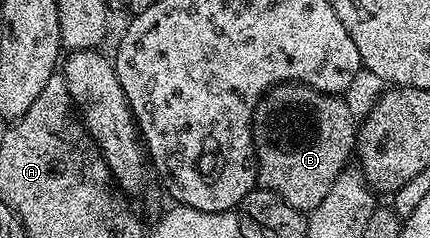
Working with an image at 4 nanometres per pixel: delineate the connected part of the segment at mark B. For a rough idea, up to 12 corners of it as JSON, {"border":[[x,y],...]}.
{"border":[[276,84],[251,129],[258,183],[310,214],[357,148],[344,97]]}

